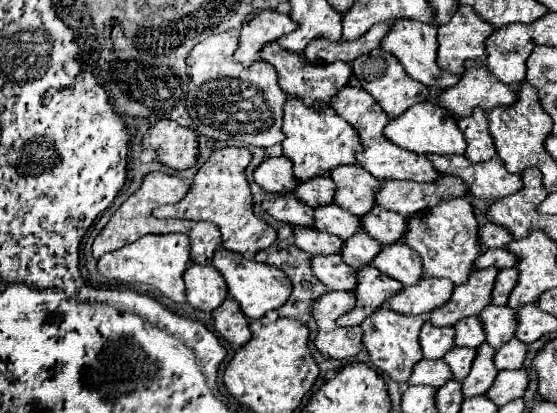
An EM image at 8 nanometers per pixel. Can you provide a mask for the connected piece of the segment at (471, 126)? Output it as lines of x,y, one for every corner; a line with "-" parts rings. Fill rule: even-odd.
475,108
471,116
461,118
459,130
463,132
467,142
465,158
469,158
471,162
485,162
497,156
493,138
487,130
487,112
483,108

